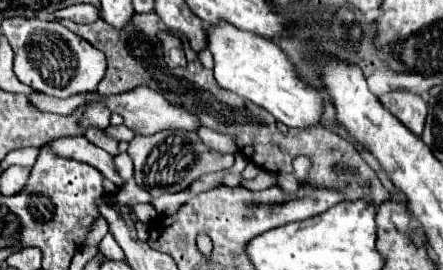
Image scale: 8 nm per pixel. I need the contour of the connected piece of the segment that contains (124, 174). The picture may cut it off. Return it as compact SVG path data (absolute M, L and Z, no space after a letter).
M119 153L113 157L113 163L115 163L115 169L117 169L117 175L121 179L131 179L133 177L133 161L129 159L127 153Z

